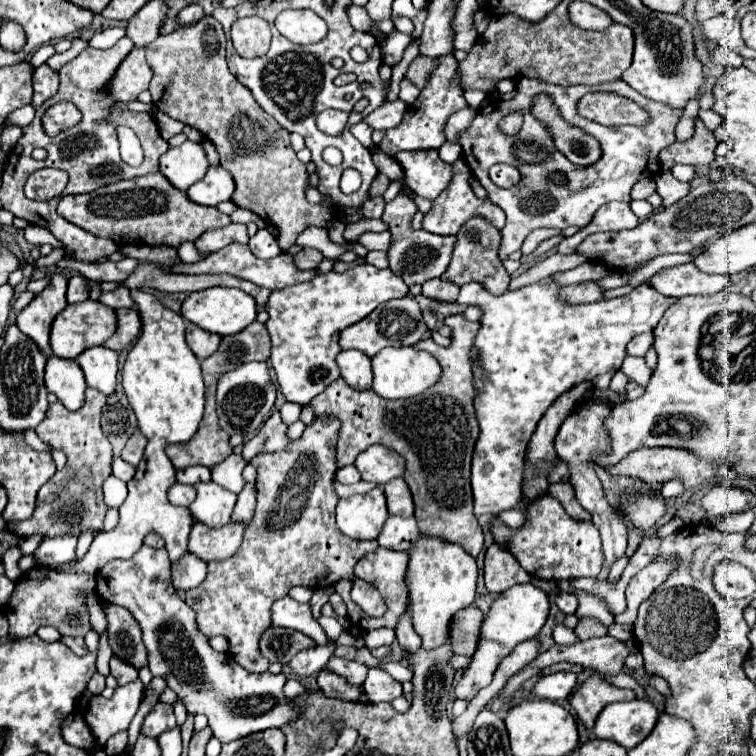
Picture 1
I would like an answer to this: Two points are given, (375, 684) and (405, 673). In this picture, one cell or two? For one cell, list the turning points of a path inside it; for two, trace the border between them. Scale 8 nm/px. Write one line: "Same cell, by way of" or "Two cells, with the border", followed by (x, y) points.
Two cells, with the border (376, 668), (384, 671), (384, 673), (389, 674), (389, 676), (392, 676), (394, 679), (397, 679), (399, 682), (402, 683)

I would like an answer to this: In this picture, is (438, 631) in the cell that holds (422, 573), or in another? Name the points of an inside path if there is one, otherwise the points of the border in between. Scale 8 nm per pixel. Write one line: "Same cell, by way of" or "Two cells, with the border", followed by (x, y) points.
Same cell, by way of (432, 602)

